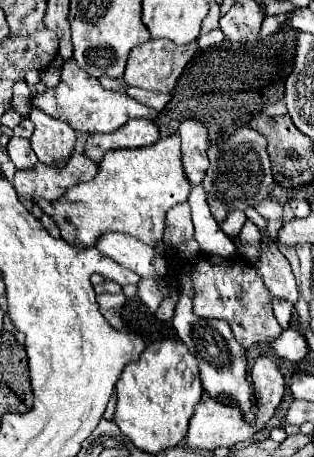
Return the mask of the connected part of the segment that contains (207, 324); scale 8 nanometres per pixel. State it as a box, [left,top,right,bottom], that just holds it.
[173,273,253,405]

